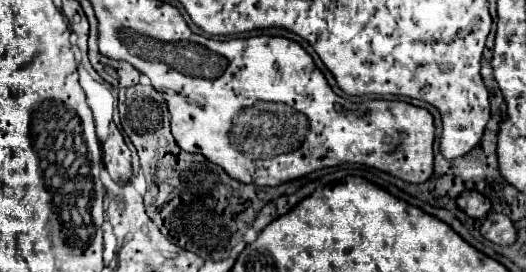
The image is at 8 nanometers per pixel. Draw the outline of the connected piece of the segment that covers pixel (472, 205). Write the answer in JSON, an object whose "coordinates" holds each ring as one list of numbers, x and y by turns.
{"coordinates":[[464,191,464,193,458,197,456,205,458,205,468,217,474,217,474,219,486,217,486,213,488,213,488,209,490,209,490,201,488,201,484,195,480,195,478,191]]}

